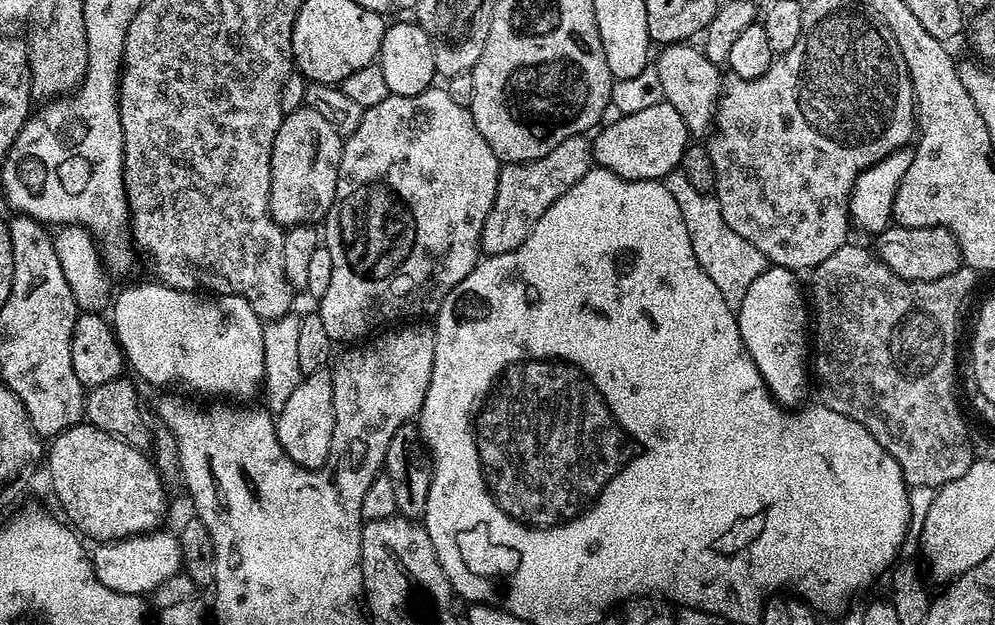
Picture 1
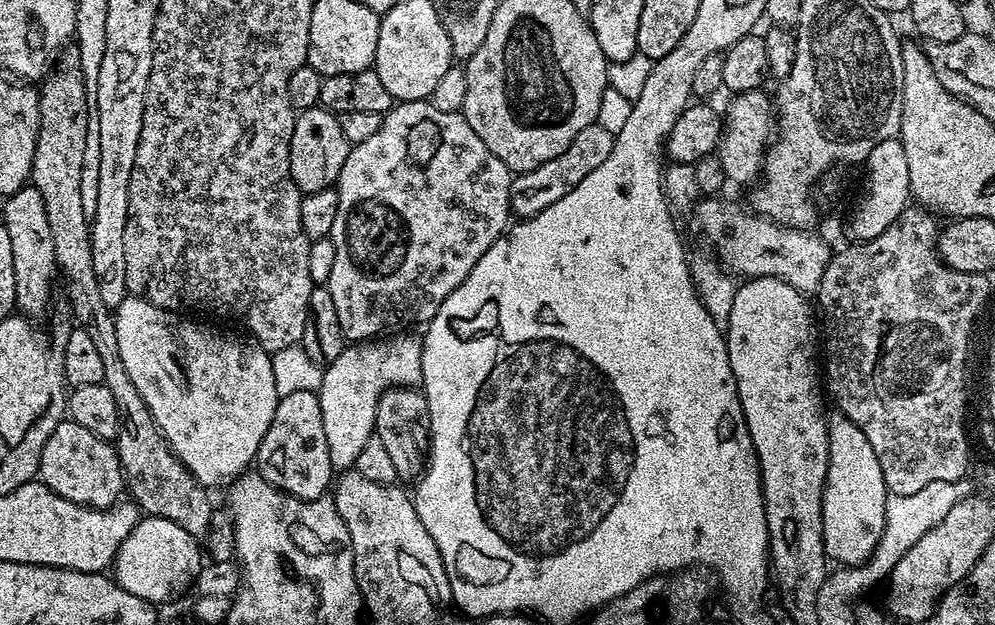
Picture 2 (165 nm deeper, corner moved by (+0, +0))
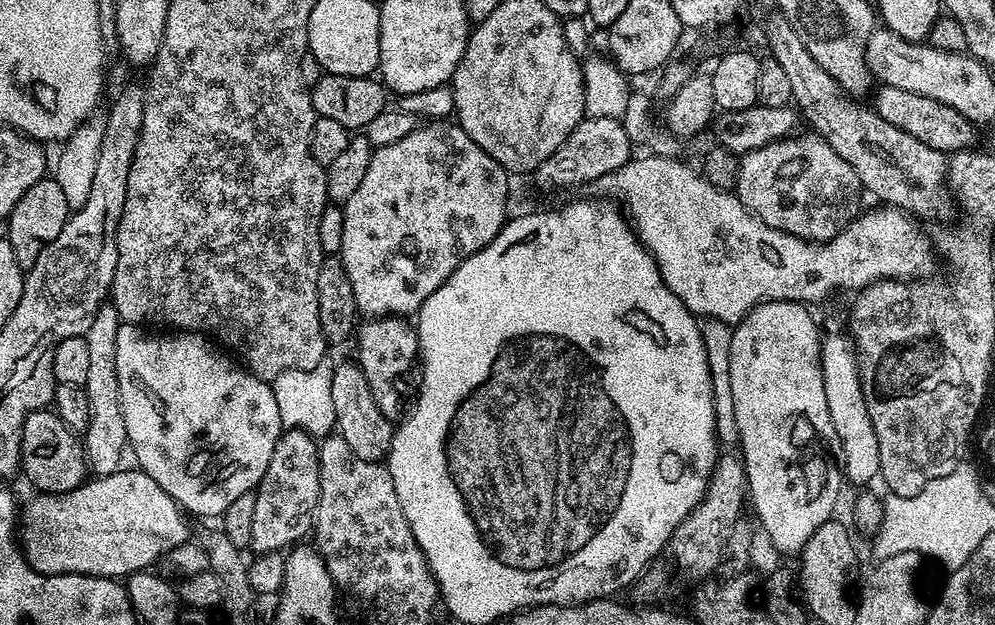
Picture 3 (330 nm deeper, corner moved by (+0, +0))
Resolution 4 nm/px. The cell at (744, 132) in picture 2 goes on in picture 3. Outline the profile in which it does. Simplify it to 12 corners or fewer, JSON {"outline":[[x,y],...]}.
{"outline":[[815,134],[741,156],[734,191],[766,226],[823,242],[852,167]]}

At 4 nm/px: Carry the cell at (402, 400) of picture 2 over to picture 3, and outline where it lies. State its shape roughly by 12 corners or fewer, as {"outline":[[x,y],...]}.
{"outline":[[368,318],[355,359],[378,410],[399,421],[418,392],[415,327]]}

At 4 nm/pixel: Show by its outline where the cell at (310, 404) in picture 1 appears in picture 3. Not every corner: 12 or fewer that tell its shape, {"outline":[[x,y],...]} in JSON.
{"outline":[[281,431],[254,493],[253,553],[313,531],[317,441]]}

